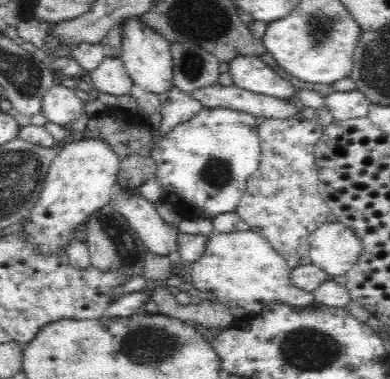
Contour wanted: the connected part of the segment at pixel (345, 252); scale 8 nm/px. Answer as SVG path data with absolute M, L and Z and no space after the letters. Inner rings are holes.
M327 222L316 229L310 237L310 255L312 263L321 268L328 275L346 275L346 273L357 263L362 251L361 240L356 233L341 222Z

